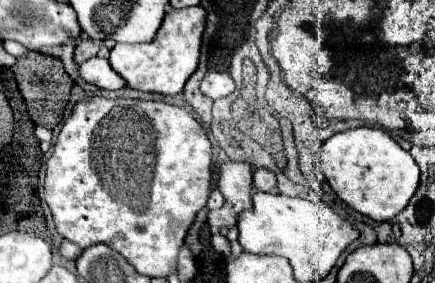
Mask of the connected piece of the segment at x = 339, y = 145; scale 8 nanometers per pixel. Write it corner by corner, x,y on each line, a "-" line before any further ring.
353,128
331,136
319,150
323,176
333,192
353,210
385,222
395,218
411,200
419,186
419,166
381,128

